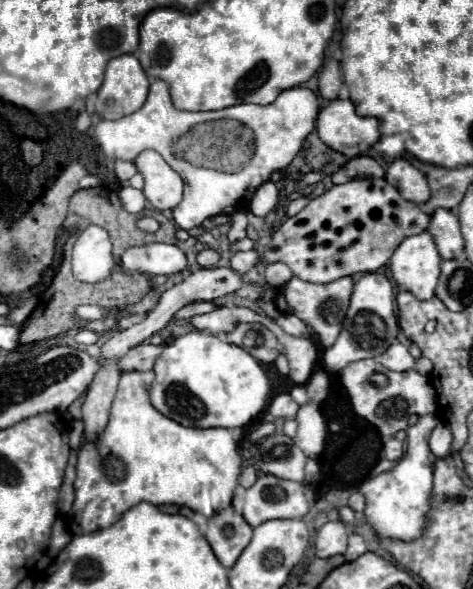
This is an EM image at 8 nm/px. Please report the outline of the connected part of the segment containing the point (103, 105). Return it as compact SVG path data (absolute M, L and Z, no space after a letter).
M133 54L113 58L105 70L105 80L97 92L97 114L117 120L137 112L149 92L149 80Z

